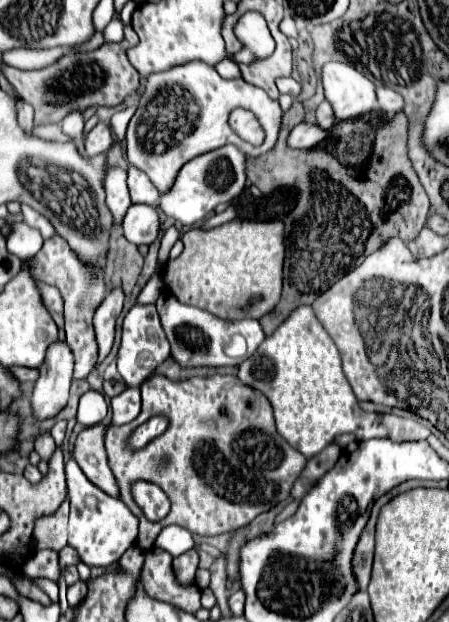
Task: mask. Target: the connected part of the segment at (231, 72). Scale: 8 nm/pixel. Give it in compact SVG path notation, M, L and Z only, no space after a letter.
M221 60L221 62L215 66L215 70L217 70L223 78L241 78L239 66L237 66L235 62L231 62L231 60Z

